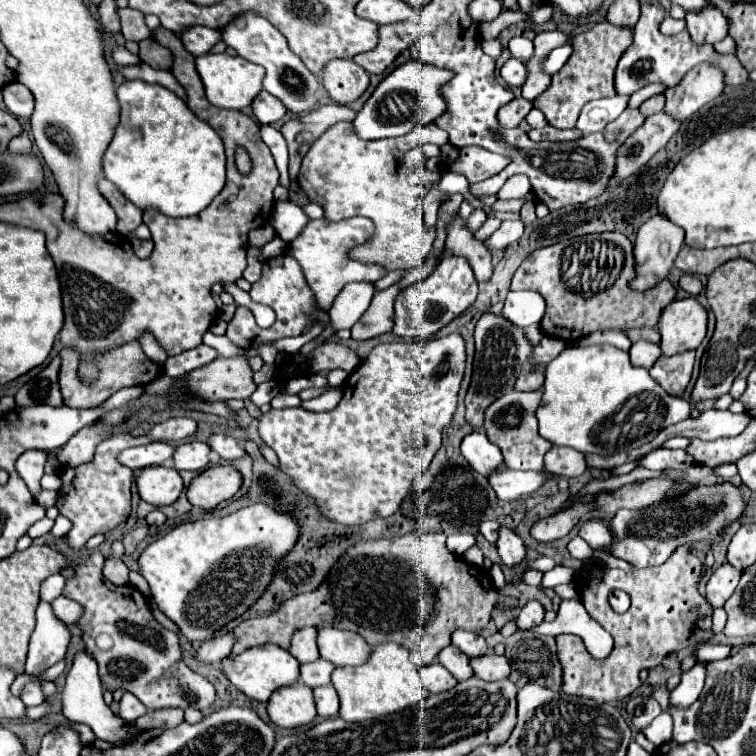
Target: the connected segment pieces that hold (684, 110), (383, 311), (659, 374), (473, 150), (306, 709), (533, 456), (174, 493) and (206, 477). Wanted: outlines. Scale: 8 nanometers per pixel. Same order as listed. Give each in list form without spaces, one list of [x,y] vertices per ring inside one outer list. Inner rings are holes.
[[[701,63],[693,67],[677,87],[665,91],[663,111],[679,123],[723,93],[723,71]]]
[[[391,285],[385,291],[377,291],[369,309],[361,315],[361,319],[351,327],[353,339],[371,339],[393,329],[393,303],[399,295],[399,285]]]
[[[695,351],[677,353],[671,357],[661,355],[657,363],[649,369],[649,375],[673,397],[681,397],[693,371]]]
[[[469,145],[469,147],[459,149],[457,159],[453,163],[449,163],[447,169],[453,173],[465,175],[469,183],[477,183],[477,181],[497,175],[507,163],[509,163],[509,159],[505,159],[503,155],[489,153],[483,147]]]
[[[303,683],[277,689],[267,703],[267,713],[271,723],[281,729],[297,729],[317,717],[313,693]]]
[[[541,389],[537,391],[511,391],[493,401],[493,405],[485,411],[485,423],[483,431],[491,443],[495,443],[501,449],[501,455],[505,459],[505,465],[511,469],[521,471],[545,471],[545,451],[553,447],[547,439],[543,439],[537,433],[537,403],[541,401]]]
[[[151,465],[141,471],[137,479],[137,489],[143,501],[155,507],[165,507],[173,505],[179,499],[183,491],[183,479],[173,467]]]
[[[227,465],[227,467],[211,467],[199,473],[189,489],[187,489],[187,499],[193,507],[199,509],[213,509],[219,503],[231,499],[241,487],[241,473]]]

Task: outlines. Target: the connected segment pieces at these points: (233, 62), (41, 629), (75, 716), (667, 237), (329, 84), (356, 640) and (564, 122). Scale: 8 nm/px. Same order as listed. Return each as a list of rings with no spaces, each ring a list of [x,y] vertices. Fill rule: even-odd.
[[[207,53],[197,57],[197,71],[201,75],[201,81],[205,85],[205,95],[211,105],[217,105],[221,109],[245,109],[251,105],[251,101],[261,91],[263,81],[263,67],[253,65],[243,57],[231,57],[227,53]]]
[[[41,601],[37,607],[37,627],[31,635],[25,673],[37,675],[65,657],[71,641],[69,627],[55,617],[51,603]]]
[[[85,649],[75,653],[73,665],[67,673],[67,681],[65,681],[65,689],[63,689],[63,715],[69,721],[89,725],[97,739],[103,739],[109,743],[119,743],[129,735],[129,725],[119,715],[115,715],[109,705],[105,705],[103,687],[101,687],[99,673],[97,673],[97,661]]]
[[[655,215],[653,223],[643,223],[637,231],[635,243],[633,243],[633,255],[635,255],[635,277],[629,281],[629,289],[645,293],[657,285],[657,281],[669,279],[671,269],[675,267],[675,257],[683,245],[685,233],[681,227],[675,227],[669,219],[663,215]]]
[[[351,59],[329,61],[321,73],[321,79],[329,97],[339,105],[353,103],[369,87],[367,71]]]
[[[335,627],[319,629],[317,637],[319,653],[323,659],[331,661],[335,667],[361,665],[369,659],[371,647],[365,639],[353,631],[343,631]]]
[[[601,21],[593,29],[571,37],[573,53],[569,61],[553,75],[549,89],[533,101],[533,105],[545,113],[549,125],[557,129],[571,129],[575,127],[579,111],[587,101],[615,95],[613,73],[623,51],[631,45],[631,39],[633,33],[629,27],[613,27],[609,21]]]

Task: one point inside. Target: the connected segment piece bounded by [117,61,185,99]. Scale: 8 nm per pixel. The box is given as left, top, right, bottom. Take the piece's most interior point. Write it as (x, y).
(142, 71)

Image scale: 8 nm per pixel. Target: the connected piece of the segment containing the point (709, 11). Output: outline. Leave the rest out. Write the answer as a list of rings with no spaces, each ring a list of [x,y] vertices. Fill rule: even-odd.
[[[705,7],[701,15],[693,15],[693,11],[685,13],[689,35],[695,43],[717,43],[727,35],[727,19],[715,7]]]

